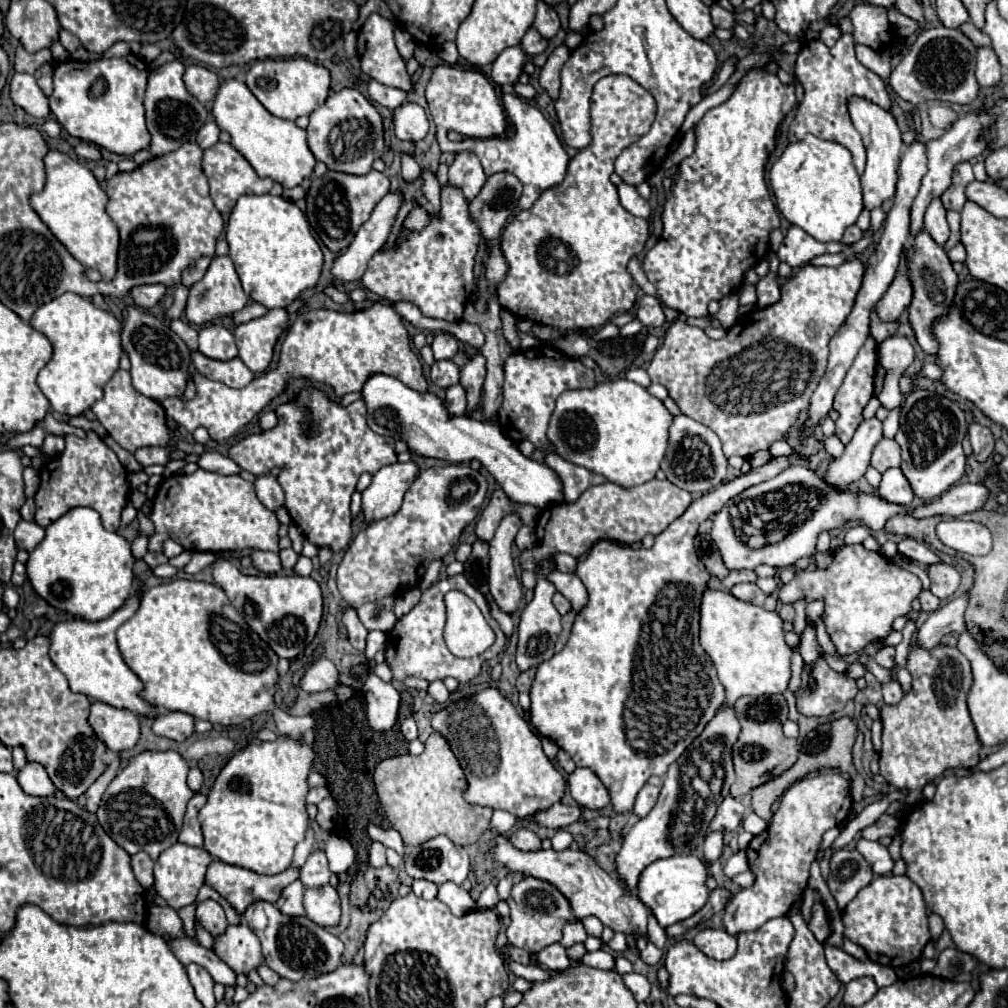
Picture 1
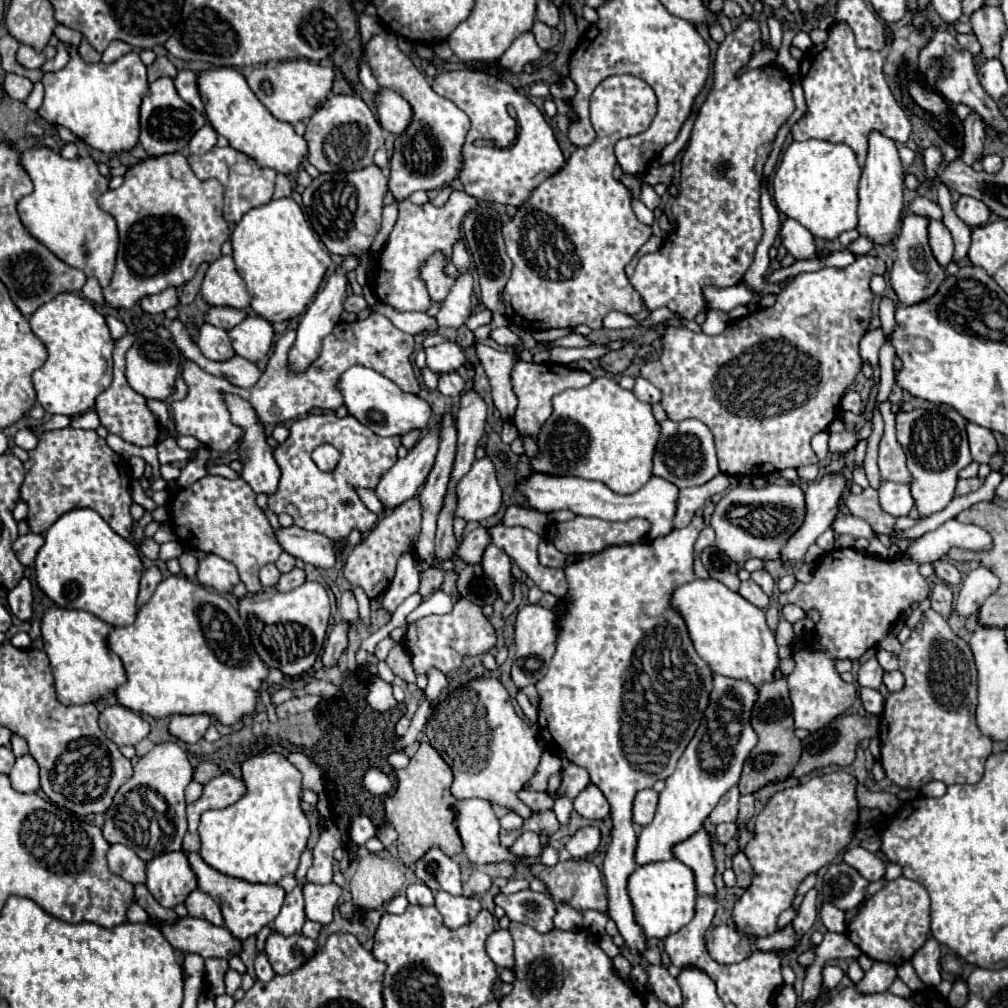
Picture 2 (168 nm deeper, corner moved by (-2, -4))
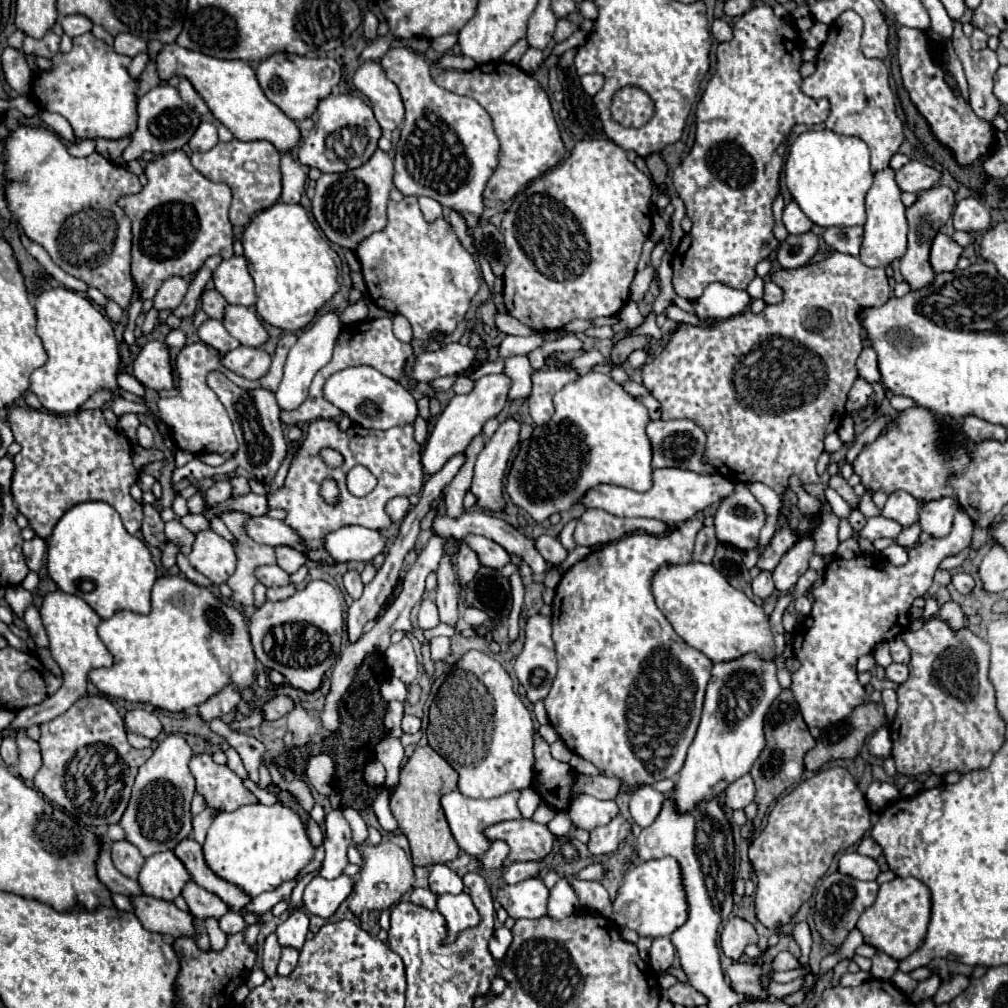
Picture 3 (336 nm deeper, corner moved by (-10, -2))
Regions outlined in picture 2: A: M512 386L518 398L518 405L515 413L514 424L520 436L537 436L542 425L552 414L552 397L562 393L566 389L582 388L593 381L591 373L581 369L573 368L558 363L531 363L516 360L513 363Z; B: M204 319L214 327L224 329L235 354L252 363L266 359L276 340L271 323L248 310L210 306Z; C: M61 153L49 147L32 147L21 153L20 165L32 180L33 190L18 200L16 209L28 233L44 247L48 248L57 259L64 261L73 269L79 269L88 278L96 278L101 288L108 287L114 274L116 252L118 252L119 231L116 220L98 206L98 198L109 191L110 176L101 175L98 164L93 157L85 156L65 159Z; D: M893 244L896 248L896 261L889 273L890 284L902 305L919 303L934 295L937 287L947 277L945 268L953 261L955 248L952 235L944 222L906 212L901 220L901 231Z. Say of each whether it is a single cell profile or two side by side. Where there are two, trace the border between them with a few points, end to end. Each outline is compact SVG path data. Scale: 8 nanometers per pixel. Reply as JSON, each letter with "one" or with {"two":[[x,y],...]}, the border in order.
{"A":"one","B":{"two":[[248,311],[240,322],[226,331]]},"C":"one","D":{"two":[[929,219],[927,225],[928,244],[932,257],[944,268]]}}

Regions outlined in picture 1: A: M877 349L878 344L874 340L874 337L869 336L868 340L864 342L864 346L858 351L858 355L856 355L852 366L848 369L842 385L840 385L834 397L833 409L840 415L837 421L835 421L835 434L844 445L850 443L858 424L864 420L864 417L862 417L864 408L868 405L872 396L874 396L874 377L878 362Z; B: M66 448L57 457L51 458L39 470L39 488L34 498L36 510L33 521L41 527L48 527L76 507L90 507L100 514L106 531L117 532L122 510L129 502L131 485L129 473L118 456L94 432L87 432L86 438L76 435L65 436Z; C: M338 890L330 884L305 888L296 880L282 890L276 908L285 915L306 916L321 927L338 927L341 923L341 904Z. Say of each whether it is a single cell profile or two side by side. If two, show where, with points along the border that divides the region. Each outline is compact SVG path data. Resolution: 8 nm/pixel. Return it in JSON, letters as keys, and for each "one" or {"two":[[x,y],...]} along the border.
{"A":"one","B":"one","C":{"two":[[305,888],[302,896],[305,915]]}}

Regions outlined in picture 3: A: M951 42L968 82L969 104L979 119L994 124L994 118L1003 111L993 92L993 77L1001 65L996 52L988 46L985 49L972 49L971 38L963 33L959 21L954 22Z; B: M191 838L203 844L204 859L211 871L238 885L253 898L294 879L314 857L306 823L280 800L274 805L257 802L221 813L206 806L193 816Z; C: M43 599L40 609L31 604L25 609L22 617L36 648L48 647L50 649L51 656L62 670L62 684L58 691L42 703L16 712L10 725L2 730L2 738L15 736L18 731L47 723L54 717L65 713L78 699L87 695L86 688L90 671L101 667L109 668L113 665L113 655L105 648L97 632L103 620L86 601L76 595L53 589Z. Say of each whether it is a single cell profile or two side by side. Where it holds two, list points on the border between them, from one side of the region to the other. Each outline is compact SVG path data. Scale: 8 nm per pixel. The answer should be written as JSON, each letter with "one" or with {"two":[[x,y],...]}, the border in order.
{"A":"one","B":{"two":[[219,814],[211,821],[207,828],[203,844]]},"C":{"two":[[39,609],[41,623],[45,630],[49,647]]}}

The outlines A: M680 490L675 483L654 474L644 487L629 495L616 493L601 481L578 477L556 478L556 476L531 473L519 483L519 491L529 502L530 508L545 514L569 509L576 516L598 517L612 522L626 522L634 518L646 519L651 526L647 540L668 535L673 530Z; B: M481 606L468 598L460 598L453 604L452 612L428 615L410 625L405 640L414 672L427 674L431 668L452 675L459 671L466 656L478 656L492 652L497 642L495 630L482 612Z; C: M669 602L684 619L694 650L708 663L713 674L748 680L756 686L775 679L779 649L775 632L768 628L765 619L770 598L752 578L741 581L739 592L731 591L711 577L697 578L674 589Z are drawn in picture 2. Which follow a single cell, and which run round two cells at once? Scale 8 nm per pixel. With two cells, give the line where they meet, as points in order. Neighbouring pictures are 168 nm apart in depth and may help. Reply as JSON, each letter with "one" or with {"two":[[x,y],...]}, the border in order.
{"A":"one","B":"one","C":{"two":[[738,592],[749,602],[764,610]]}}

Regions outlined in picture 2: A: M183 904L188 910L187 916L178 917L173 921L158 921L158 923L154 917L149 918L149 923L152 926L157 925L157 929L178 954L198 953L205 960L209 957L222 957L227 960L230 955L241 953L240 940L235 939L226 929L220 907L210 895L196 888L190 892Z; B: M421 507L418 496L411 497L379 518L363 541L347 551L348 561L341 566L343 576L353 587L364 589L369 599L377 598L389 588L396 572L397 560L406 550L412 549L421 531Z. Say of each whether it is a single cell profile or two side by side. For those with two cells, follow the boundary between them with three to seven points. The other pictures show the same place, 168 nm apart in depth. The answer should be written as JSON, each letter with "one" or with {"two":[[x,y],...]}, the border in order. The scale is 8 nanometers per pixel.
{"A":{"two":[[188,915],[204,918],[213,924],[224,926]]},"B":"one"}

